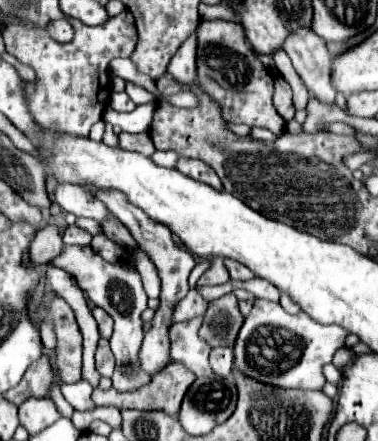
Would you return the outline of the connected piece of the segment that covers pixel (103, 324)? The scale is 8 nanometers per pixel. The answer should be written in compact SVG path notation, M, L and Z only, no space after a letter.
M94 308L92 310L96 322L98 322L98 330L102 338L110 338L112 336L112 318L102 310L102 308Z

